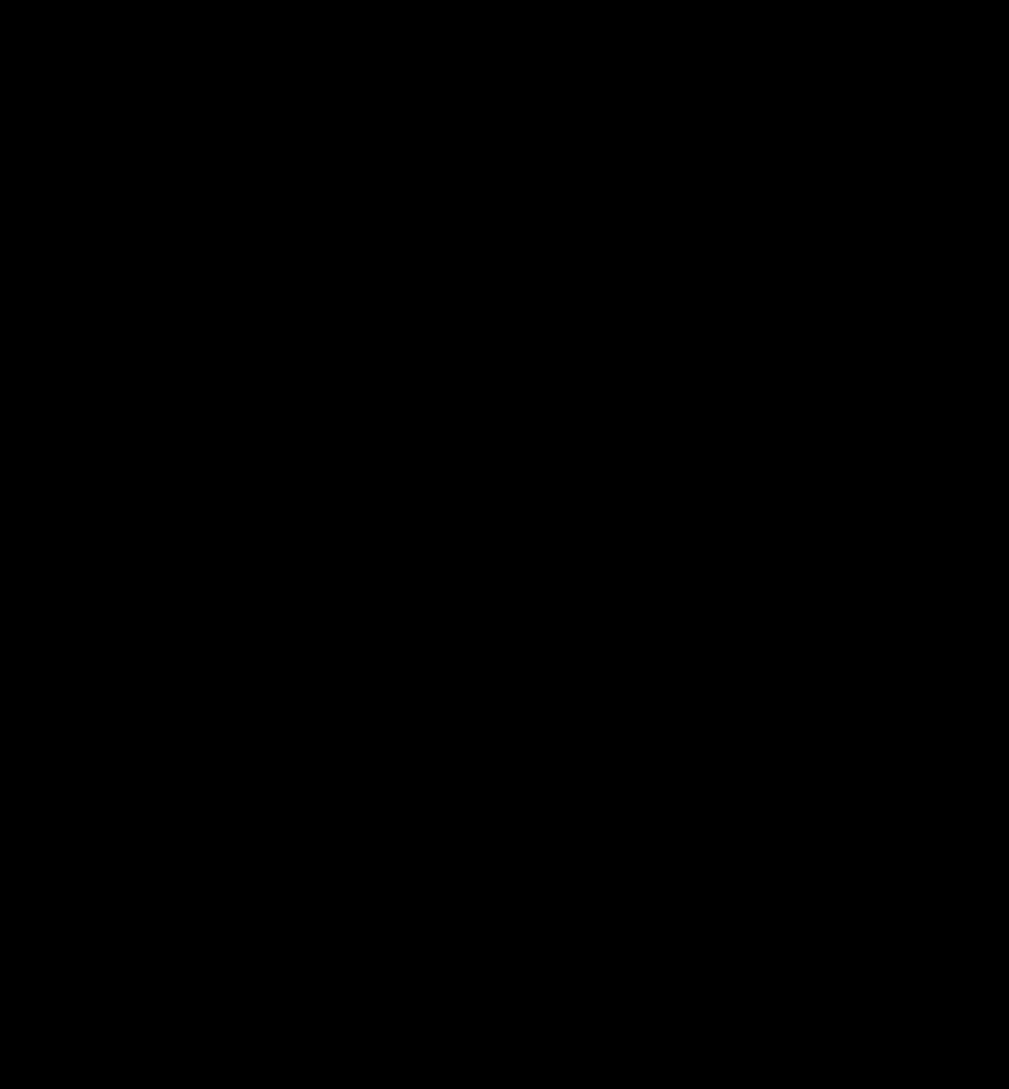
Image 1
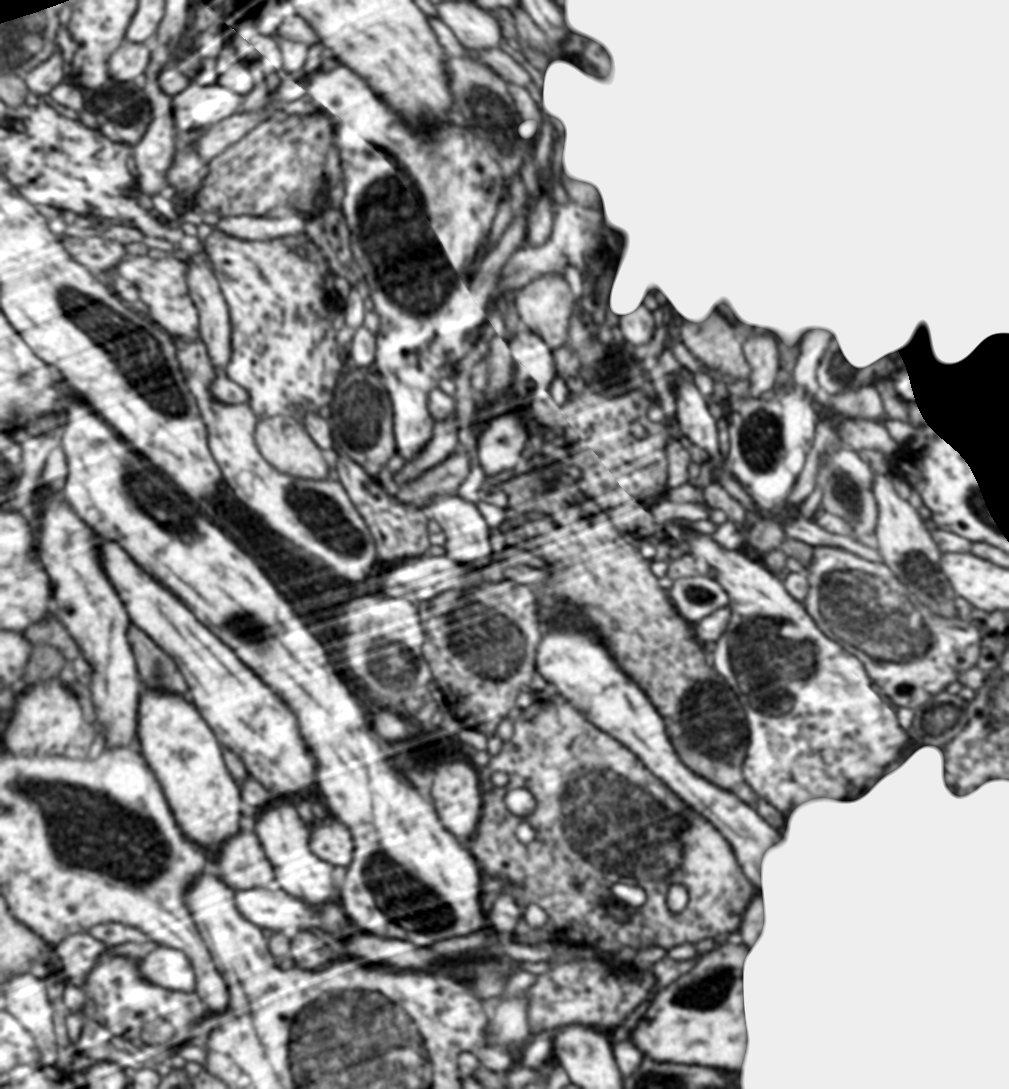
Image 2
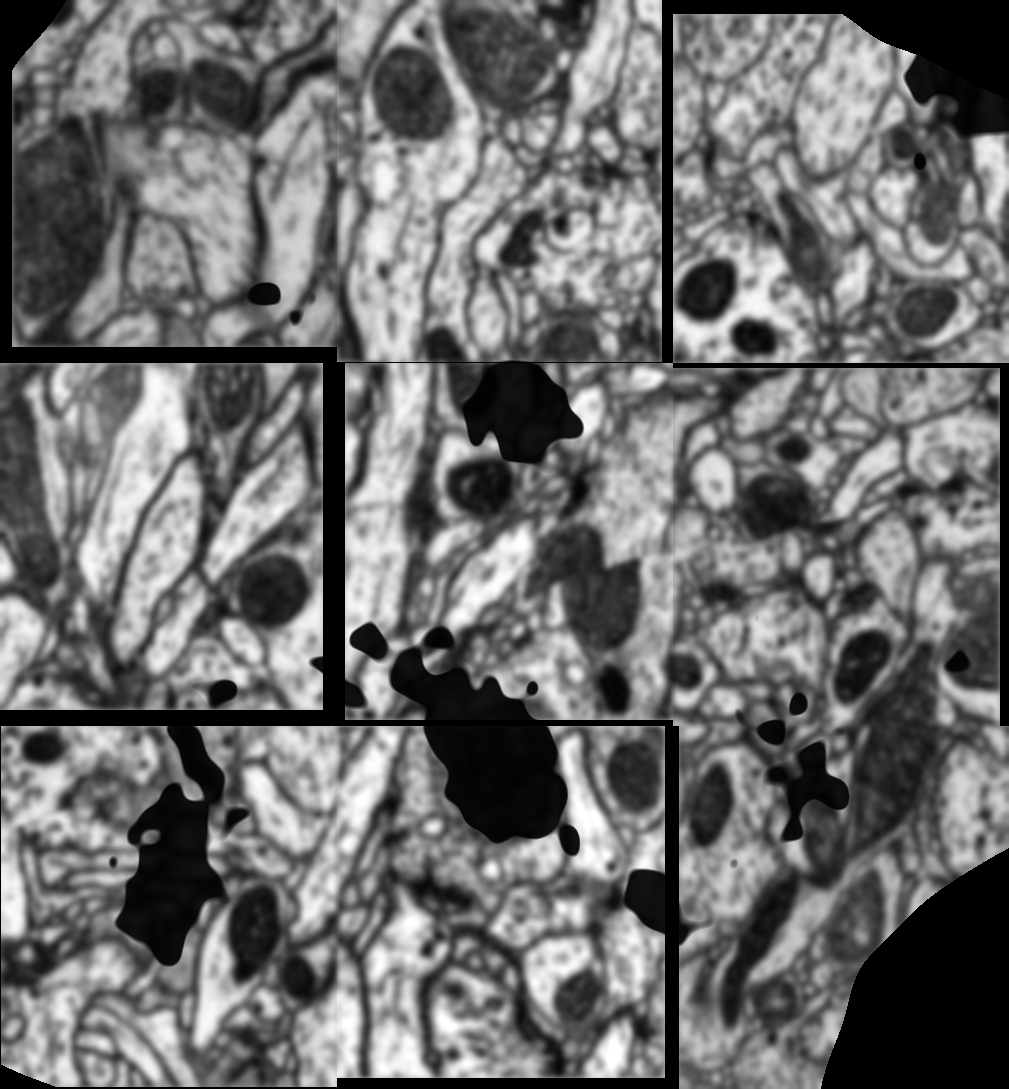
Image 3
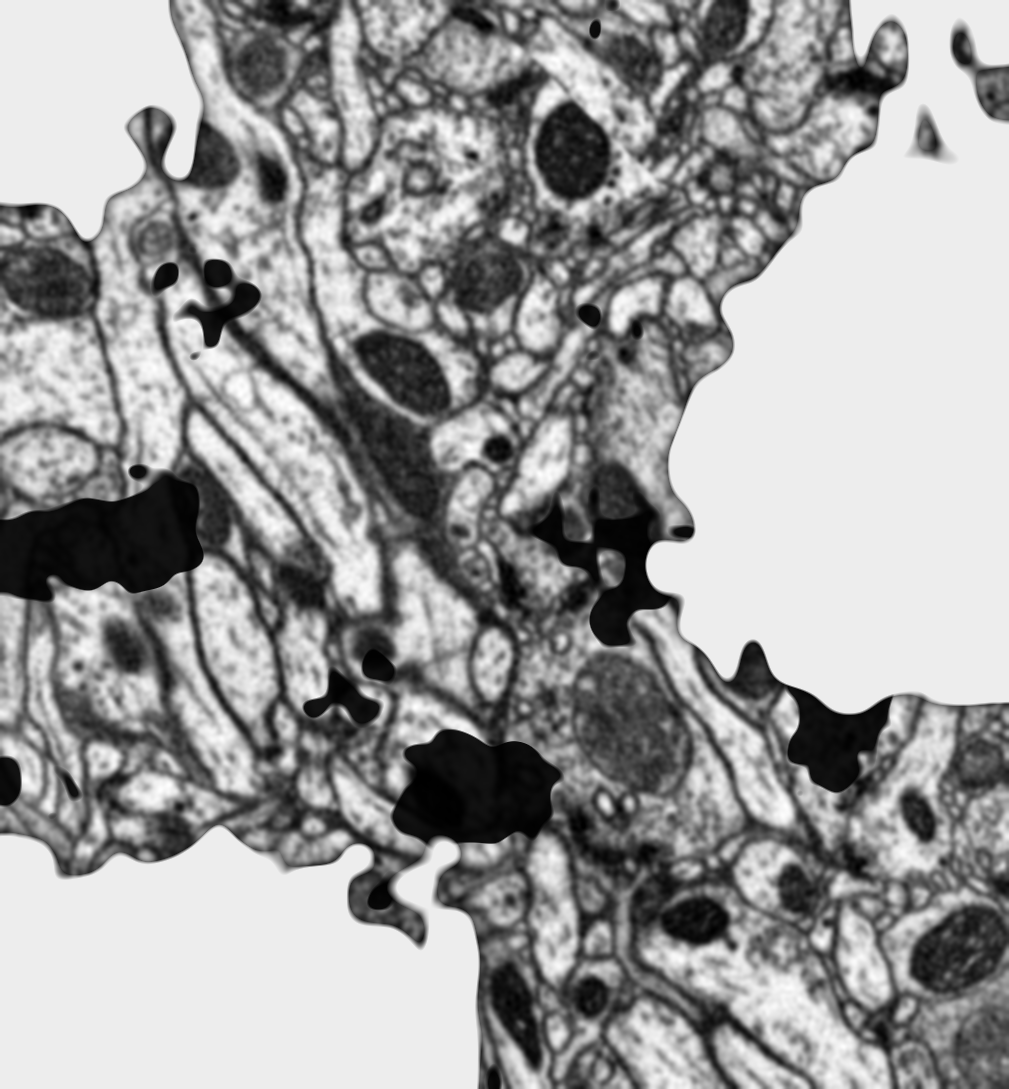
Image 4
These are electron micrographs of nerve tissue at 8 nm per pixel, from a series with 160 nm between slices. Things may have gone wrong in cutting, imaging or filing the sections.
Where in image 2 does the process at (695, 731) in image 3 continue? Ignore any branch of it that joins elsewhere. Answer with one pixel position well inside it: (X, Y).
(709, 628)

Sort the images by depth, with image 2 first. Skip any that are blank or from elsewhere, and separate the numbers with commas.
2, 4, 3

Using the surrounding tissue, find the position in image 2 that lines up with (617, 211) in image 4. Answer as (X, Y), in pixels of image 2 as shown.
(465, 314)

